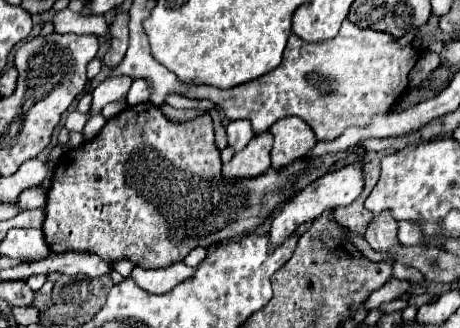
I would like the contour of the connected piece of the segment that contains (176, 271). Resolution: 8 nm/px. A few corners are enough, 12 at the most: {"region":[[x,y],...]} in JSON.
{"region":[[174,262],[134,268],[130,278],[150,294],[166,294],[194,268]]}

